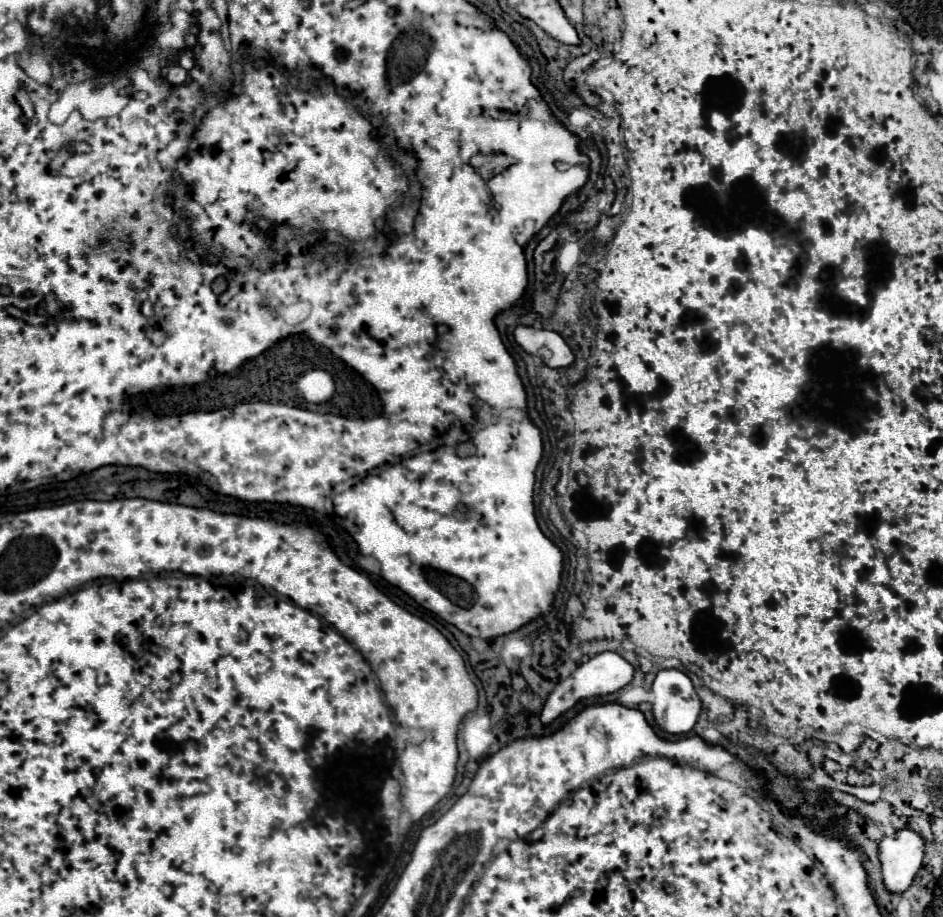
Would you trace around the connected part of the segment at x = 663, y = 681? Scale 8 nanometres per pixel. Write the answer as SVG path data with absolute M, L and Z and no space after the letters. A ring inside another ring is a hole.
M658 672L652 692L652 712L662 730L670 734L686 734L694 728L702 710L702 702L692 686L692 680L684 672Z

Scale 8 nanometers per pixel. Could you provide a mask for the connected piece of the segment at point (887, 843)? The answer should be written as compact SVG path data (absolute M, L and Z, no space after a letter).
M894 830L880 842L880 862L884 884L890 892L904 892L910 888L914 876L922 868L924 838L910 830Z

